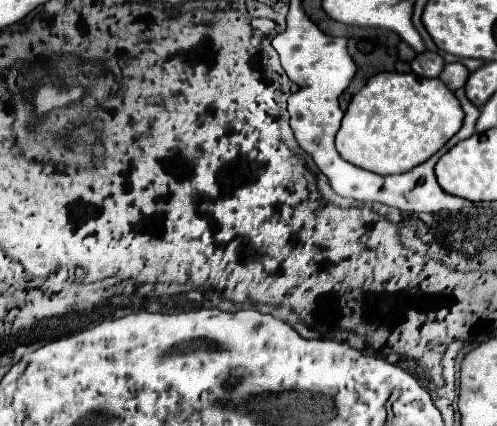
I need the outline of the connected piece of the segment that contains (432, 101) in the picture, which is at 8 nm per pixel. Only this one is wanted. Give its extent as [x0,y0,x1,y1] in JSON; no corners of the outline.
[337,73,463,175]

